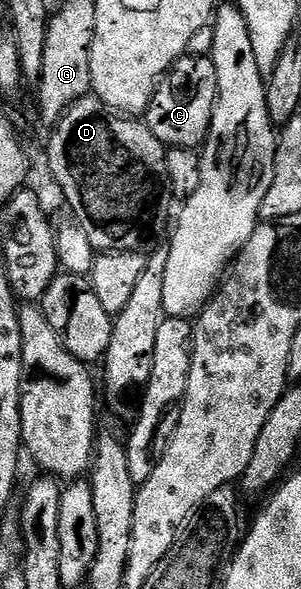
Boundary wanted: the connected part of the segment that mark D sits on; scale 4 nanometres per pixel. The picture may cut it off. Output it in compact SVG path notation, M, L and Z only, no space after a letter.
M88 94L60 118L52 132L55 133L51 141L45 145L52 176L64 190L66 207L75 215L74 223L88 236L96 253L147 250L159 242L154 240L168 235L173 220L173 197L167 173L168 145L162 144L142 119L116 114L104 108L98 96Z

